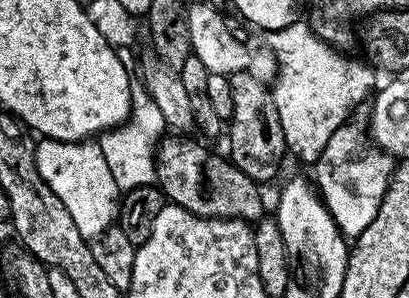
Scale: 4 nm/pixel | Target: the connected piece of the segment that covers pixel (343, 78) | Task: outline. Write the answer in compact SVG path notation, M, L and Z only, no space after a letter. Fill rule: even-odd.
M303 19L285 29L268 31L263 38L264 48L277 59L277 78L271 90L279 111L286 150L308 163L319 158L331 135L348 121L354 110L376 91L386 88L393 78L389 70L376 65L369 68L345 59L332 44L318 38L312 24Z

